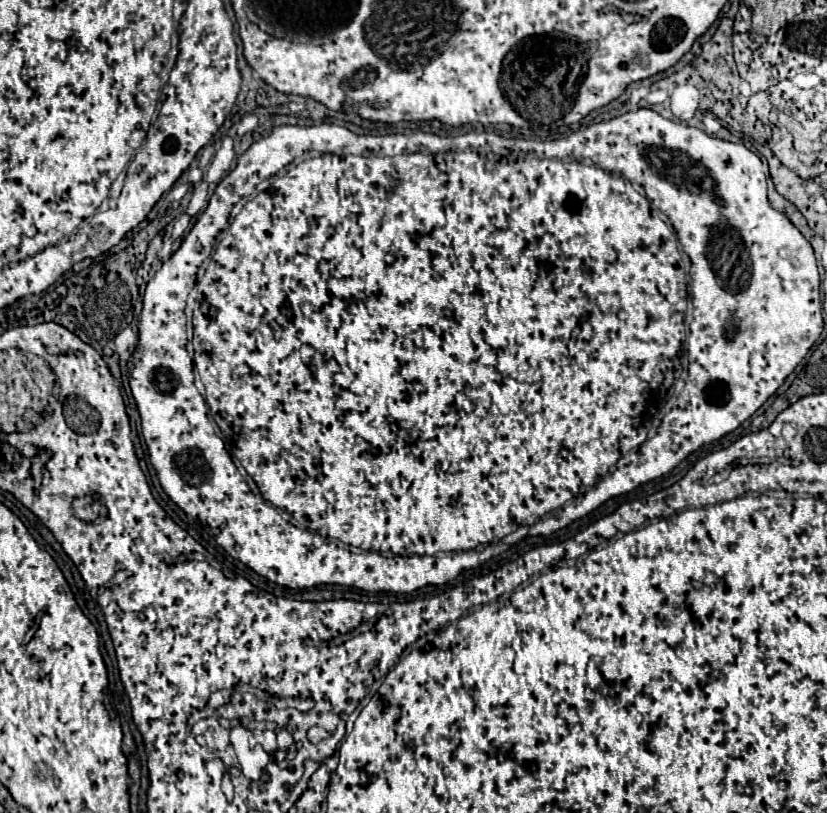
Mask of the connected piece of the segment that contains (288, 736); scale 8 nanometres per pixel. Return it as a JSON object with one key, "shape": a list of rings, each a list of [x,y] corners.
{"shape":[[[285,727],[277,728],[277,750],[288,752],[290,747],[295,744],[292,734]]]}

